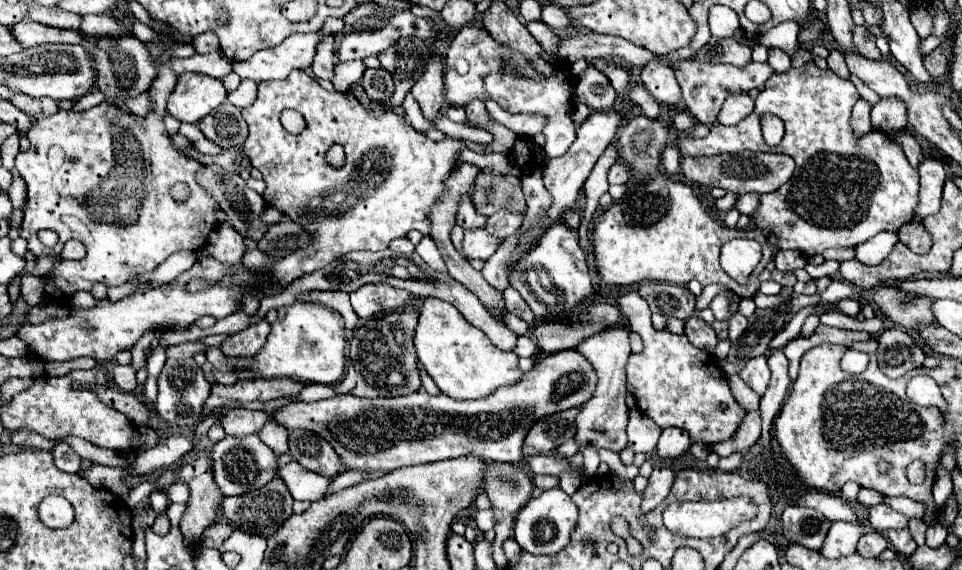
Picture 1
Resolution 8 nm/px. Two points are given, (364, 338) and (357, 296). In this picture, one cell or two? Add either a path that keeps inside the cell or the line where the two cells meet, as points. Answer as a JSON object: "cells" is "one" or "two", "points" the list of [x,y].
{"cells":"two","points":[[361,321],[376,318],[376,316],[382,316],[382,314],[387,314],[388,312],[403,312],[406,308],[410,306]]}

